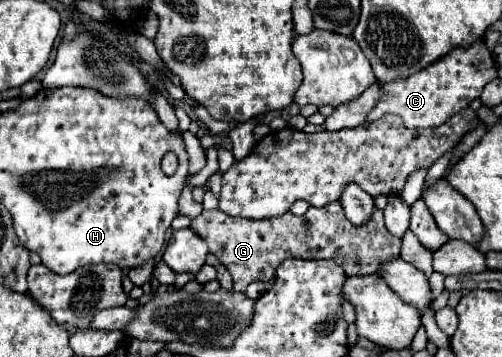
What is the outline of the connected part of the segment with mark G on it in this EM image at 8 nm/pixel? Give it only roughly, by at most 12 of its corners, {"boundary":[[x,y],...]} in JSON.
{"boundary":[[340,202],[270,220],[204,210],[190,226],[236,292],[288,258],[374,274],[402,240],[380,208],[366,224]]}

